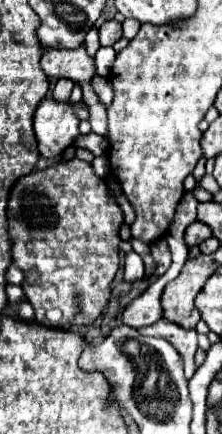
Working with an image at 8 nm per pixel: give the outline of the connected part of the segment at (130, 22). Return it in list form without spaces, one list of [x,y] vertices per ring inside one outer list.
[[[126,19],[122,23],[123,37],[132,40],[138,33],[141,23],[135,19]]]

